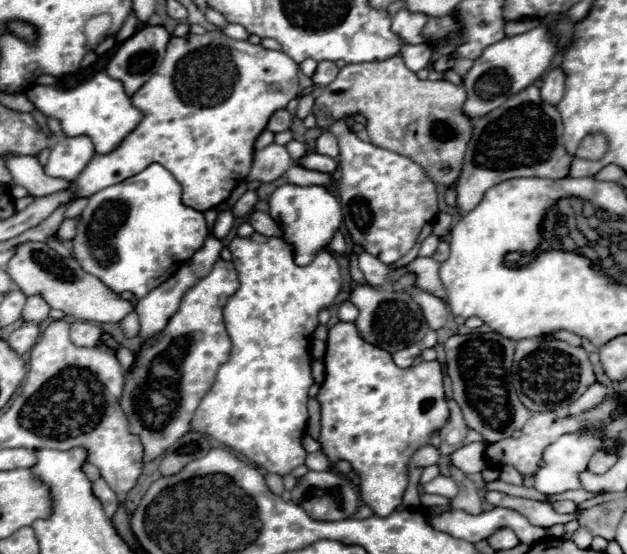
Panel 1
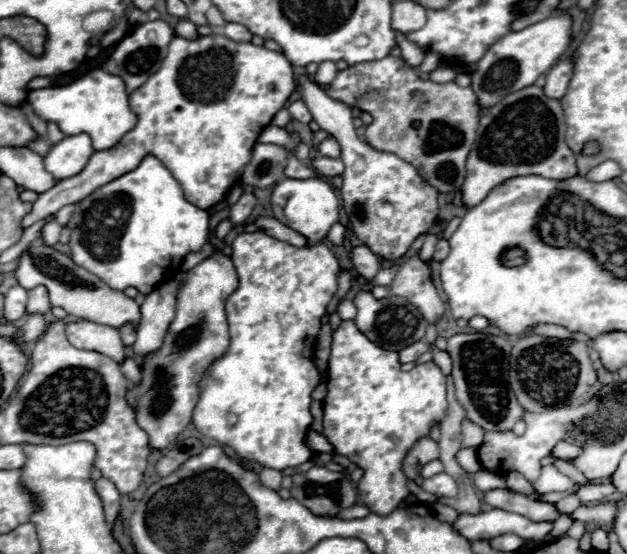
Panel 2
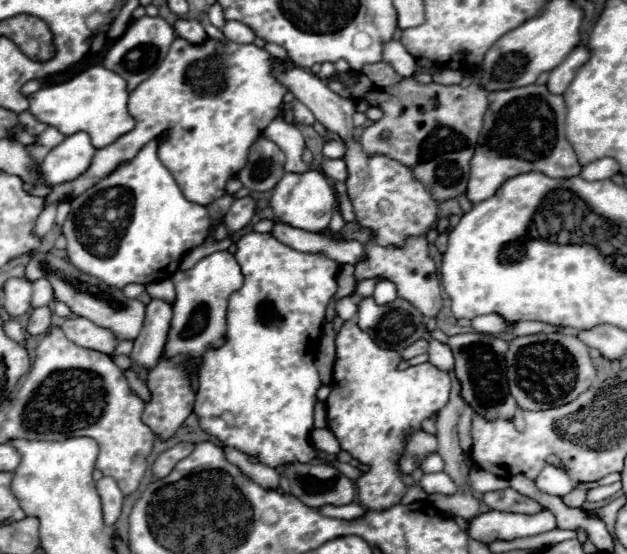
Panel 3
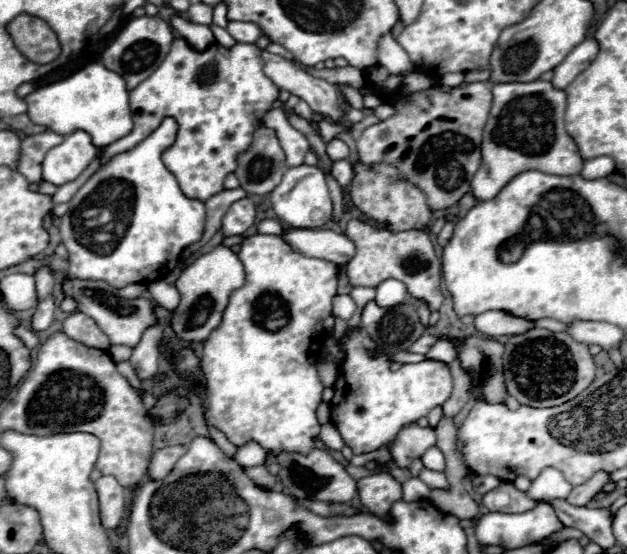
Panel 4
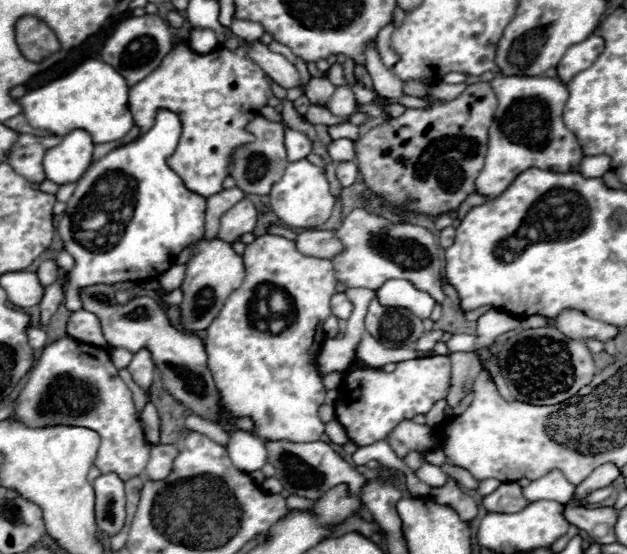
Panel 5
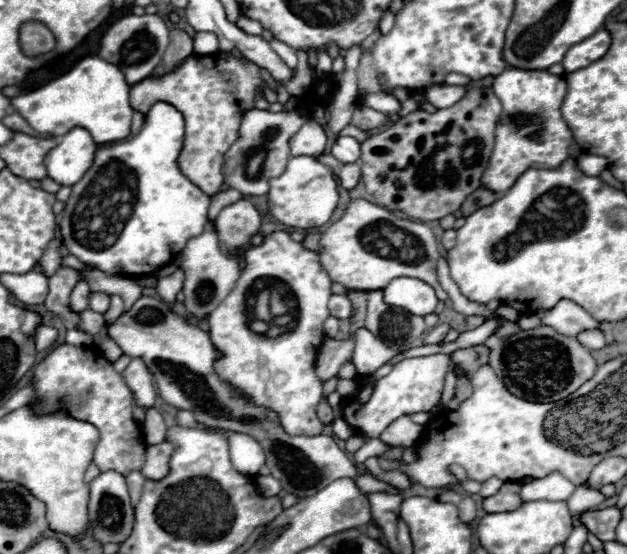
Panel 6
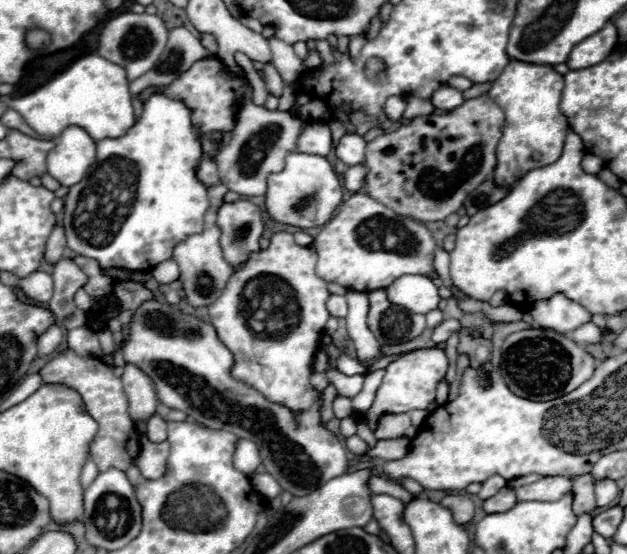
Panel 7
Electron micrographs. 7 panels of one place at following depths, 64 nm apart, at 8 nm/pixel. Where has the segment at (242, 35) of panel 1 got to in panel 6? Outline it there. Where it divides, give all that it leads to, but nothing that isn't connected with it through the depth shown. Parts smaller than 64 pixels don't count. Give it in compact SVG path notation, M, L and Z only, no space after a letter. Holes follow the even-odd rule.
M240 16L240 20L238 20L236 24L238 24L244 32L248 32L248 34L260 34L260 32L264 30L260 22L256 22L256 20L248 18L248 16Z

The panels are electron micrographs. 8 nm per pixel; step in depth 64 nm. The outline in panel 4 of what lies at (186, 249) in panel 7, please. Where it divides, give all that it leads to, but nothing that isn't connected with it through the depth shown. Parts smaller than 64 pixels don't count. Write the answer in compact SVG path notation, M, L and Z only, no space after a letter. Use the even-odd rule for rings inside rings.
M218 244L210 252L196 258L176 282L176 288L182 294L182 300L172 316L172 328L176 336L186 344L206 340L210 332L220 324L224 308L228 304L228 296L242 284L244 284L244 266L238 254L234 254L228 246Z

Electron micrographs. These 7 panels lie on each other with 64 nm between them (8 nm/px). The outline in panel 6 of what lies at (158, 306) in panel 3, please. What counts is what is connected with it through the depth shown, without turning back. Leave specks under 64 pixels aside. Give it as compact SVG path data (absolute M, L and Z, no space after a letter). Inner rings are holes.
M140 358L130 360L130 364L122 372L122 378L124 378L126 386L130 388L130 392L132 392L138 406L142 406L144 410L154 406L156 392L154 392L152 374L150 374L150 370L146 368L146 364Z

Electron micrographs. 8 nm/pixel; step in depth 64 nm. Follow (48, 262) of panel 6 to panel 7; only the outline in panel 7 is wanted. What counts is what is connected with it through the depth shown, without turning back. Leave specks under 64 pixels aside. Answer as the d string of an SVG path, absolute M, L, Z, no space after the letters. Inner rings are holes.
M56 224L52 228L52 234L48 238L48 244L46 244L46 260L50 264L58 262L62 256L64 256L64 248L66 248L66 236L64 236L64 228L60 224Z

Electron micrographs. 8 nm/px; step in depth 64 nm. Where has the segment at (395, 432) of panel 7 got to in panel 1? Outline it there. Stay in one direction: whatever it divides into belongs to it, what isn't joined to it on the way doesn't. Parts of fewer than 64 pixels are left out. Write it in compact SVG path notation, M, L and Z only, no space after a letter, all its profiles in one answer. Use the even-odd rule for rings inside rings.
M426 444L422 448L418 448L410 462L408 462L408 476L410 476L410 482L412 484L418 484L418 478L422 474L422 470L430 464L436 464L436 448L432 444Z

